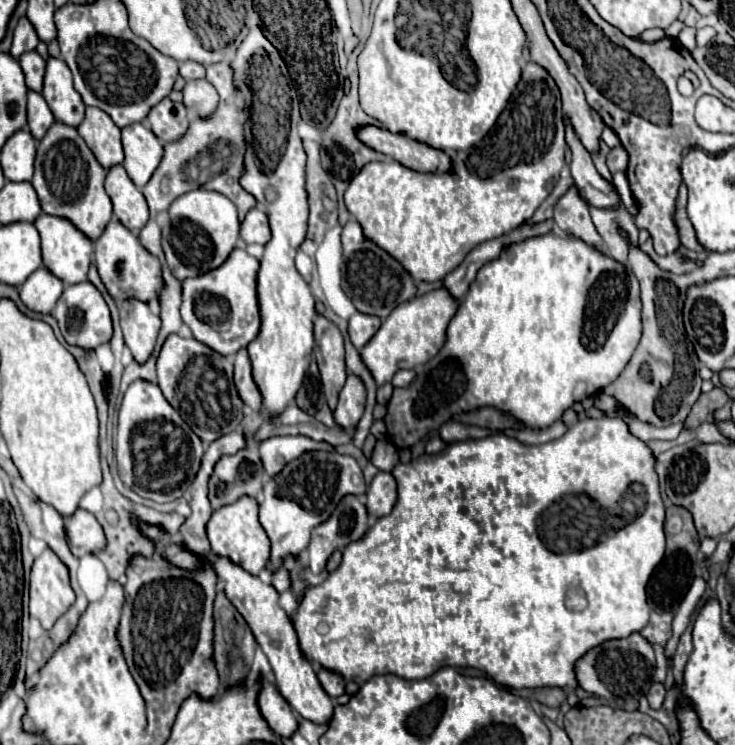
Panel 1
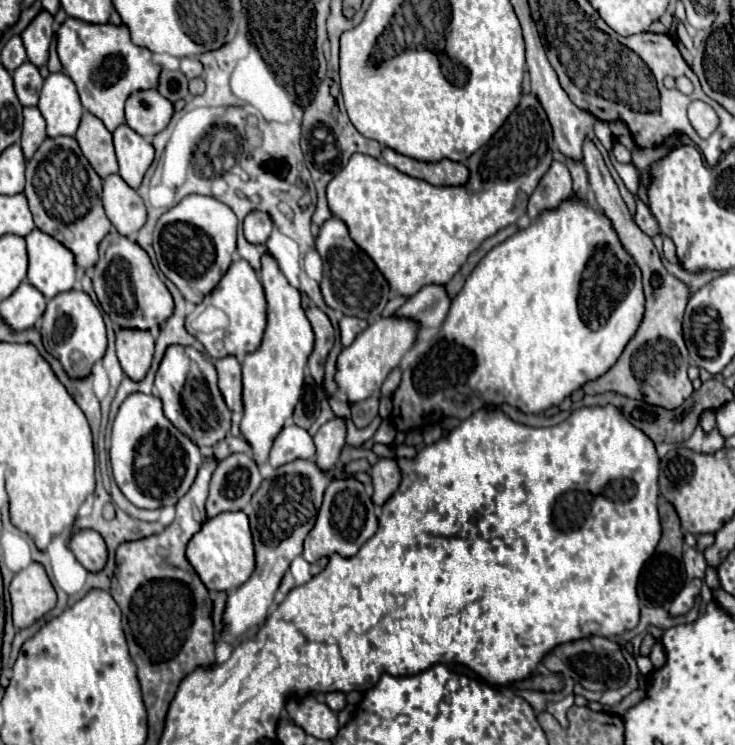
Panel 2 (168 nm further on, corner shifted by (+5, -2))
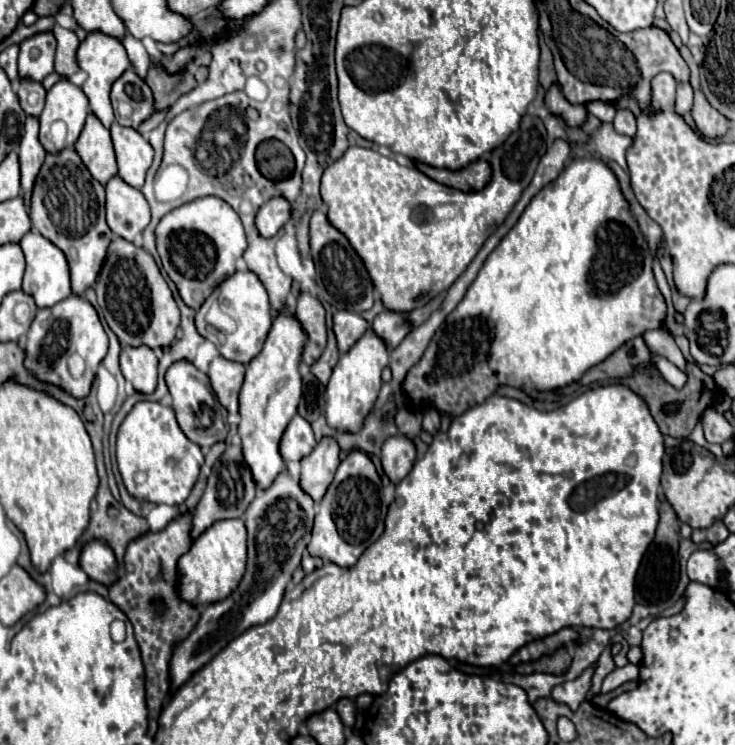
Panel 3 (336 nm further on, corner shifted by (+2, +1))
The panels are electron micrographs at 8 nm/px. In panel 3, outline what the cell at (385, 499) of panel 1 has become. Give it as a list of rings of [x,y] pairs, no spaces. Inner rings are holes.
[[[398,433],[386,439],[382,447],[382,467],[392,483],[400,483],[416,461],[416,445],[410,437]]]

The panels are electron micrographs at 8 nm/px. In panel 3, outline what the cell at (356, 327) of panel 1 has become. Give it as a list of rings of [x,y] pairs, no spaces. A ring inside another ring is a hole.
[[[336,311],[332,317],[332,329],[336,335],[336,345],[340,353],[346,353],[368,329],[370,325],[352,311]]]

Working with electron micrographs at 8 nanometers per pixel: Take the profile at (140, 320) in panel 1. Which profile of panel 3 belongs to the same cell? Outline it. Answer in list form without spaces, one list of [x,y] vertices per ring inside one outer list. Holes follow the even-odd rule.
[[[142,345],[140,349],[126,347],[120,355],[120,369],[126,381],[144,395],[154,393],[158,385],[158,359],[152,349]]]

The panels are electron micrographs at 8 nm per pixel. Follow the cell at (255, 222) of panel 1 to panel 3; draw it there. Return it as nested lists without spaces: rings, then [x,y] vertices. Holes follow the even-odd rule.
[[[282,195],[268,199],[256,215],[256,227],[258,227],[260,235],[262,237],[274,237],[278,233],[278,229],[288,221],[290,209],[292,207],[290,207],[288,199]]]

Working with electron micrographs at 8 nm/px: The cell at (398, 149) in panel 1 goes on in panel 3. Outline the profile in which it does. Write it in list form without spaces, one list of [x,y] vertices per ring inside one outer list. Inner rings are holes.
[[[480,159],[470,163],[466,169],[460,171],[448,171],[448,169],[434,169],[434,167],[426,167],[418,163],[418,169],[424,171],[430,179],[448,185],[452,189],[460,189],[460,191],[480,191],[488,185],[490,177],[492,177],[492,169],[490,163]]]

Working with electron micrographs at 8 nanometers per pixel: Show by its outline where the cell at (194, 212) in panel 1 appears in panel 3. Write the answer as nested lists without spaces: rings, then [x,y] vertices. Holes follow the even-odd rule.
[[[202,197],[164,215],[156,227],[156,245],[162,267],[174,281],[182,301],[196,311],[216,285],[236,273],[236,261],[248,247],[240,217],[218,197]]]

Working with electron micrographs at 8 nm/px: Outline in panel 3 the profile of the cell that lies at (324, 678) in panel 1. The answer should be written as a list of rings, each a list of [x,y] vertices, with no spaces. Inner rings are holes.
[[[340,699],[334,709],[340,715],[342,723],[352,729],[354,727],[354,721],[356,721],[356,705],[354,705],[354,701],[352,699]]]

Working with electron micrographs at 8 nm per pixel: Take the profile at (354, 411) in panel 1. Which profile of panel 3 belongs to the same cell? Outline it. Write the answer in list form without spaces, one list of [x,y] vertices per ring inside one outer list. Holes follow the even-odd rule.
[[[324,437],[310,455],[302,459],[300,487],[314,503],[320,503],[340,463],[340,447],[332,437]]]

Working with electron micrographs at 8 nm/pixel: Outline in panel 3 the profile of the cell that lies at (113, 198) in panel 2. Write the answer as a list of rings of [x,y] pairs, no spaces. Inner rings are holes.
[[[118,175],[106,183],[106,221],[108,221],[108,227],[112,229],[112,233],[116,233],[118,237],[122,237],[126,241],[136,241],[136,237],[150,223],[150,207],[148,207],[146,197],[142,195],[142,191],[130,187]]]

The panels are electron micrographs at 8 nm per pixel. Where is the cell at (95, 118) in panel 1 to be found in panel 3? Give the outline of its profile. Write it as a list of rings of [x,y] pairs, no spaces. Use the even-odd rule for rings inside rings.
[[[88,115],[86,125],[76,141],[76,153],[96,181],[106,185],[116,175],[116,157],[110,139],[110,131],[100,125],[96,115]]]

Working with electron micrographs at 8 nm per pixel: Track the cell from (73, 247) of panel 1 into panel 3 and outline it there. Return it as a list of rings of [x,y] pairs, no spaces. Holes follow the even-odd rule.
[[[32,229],[22,237],[20,247],[22,247],[24,257],[26,257],[22,291],[28,293],[30,297],[34,297],[34,303],[38,309],[52,307],[58,301],[62,301],[64,297],[72,295],[72,289],[68,285],[68,263],[66,263],[64,253],[60,253],[60,249],[56,249],[56,245],[52,245],[46,237],[42,237],[36,229]]]

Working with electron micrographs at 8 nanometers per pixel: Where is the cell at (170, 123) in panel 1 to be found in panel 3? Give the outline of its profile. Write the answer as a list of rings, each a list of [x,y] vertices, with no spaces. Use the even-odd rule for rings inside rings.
[[[126,69],[112,83],[110,103],[116,123],[120,123],[122,127],[138,129],[138,125],[154,113],[152,91],[132,69]]]

